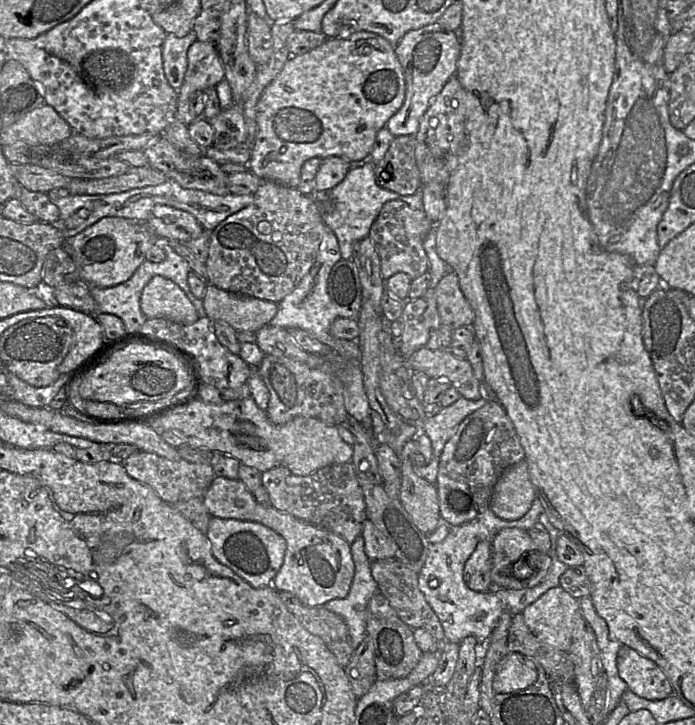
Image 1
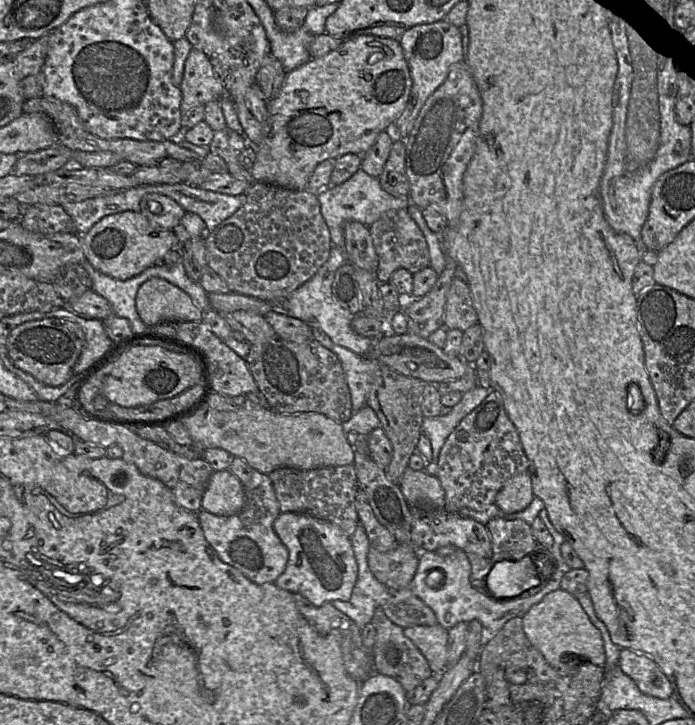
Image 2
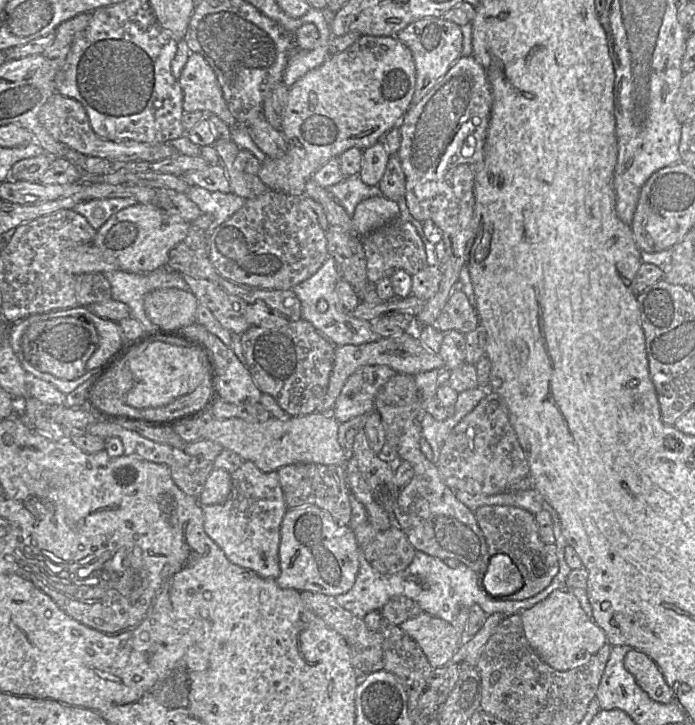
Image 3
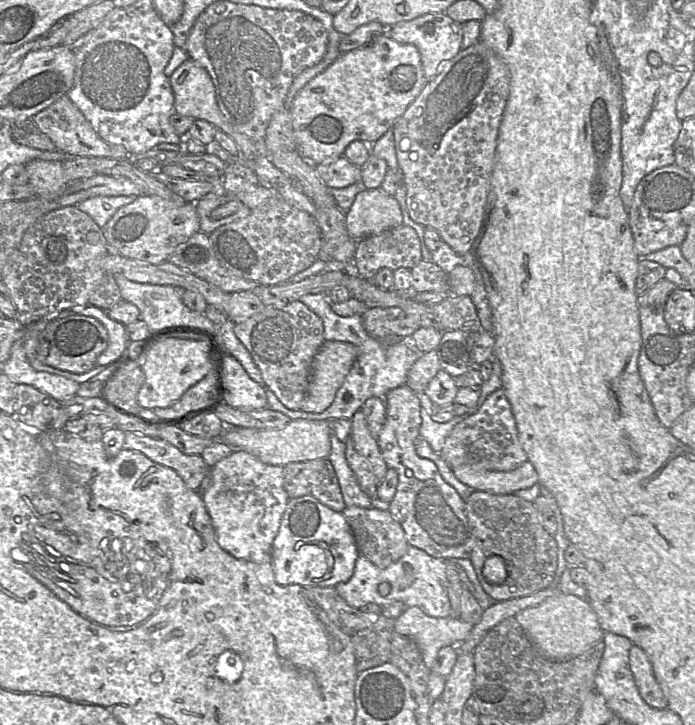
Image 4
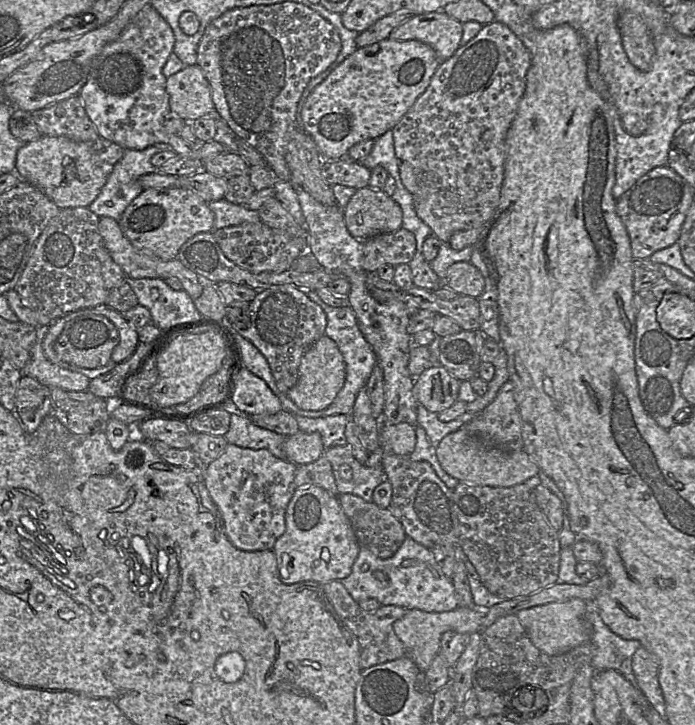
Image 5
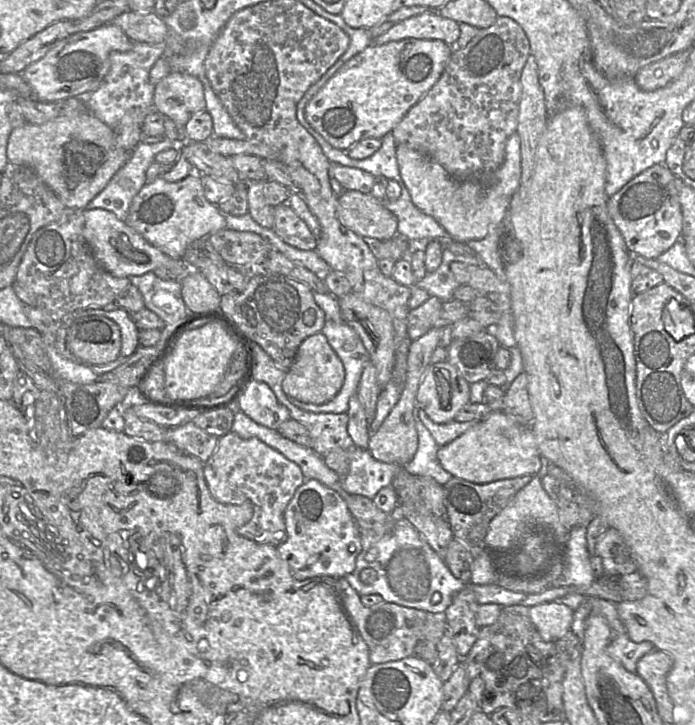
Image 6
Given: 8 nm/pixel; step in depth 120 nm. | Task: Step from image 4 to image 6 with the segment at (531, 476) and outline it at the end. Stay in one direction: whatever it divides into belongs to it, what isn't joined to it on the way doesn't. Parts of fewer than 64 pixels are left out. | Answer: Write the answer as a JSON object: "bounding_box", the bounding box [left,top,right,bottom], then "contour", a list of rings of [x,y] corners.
{"bounding_box":[437,411,541,484],"contour":[[[490,411],[469,430],[440,447],[437,459],[452,476],[477,484],[537,475],[541,468],[540,452],[531,427],[517,424],[503,411]]]}

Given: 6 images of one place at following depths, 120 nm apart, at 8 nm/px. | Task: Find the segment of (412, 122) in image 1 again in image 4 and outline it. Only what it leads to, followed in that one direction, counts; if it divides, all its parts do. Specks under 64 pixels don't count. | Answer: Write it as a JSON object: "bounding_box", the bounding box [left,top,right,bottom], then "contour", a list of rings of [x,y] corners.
{"bounding_box":[387,13,462,80],"contour":[[[428,13],[409,21],[399,22],[387,29],[388,35],[403,44],[417,47],[421,56],[423,74],[426,80],[433,79],[440,68],[461,50],[462,24],[451,19],[446,13]]]}

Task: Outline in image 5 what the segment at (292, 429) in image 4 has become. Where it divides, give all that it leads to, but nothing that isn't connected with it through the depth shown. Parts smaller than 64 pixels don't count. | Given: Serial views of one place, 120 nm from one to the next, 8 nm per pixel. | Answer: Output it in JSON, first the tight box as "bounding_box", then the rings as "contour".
{"bounding_box":[285,432,324,465],"contour":[[[317,432],[298,433],[285,438],[285,458],[295,465],[306,465],[317,461],[324,453],[321,435]]]}

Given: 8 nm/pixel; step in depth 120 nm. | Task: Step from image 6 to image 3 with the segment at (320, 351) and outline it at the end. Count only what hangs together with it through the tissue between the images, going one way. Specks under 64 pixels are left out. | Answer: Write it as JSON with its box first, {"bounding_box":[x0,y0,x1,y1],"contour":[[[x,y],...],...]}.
{"bounding_box":[315,332,445,413],"contour":[[[407,332],[361,345],[336,346],[328,390],[315,412],[327,413],[328,411],[331,411],[347,379],[359,367],[366,365],[386,365],[396,371],[396,373],[412,376],[434,369],[445,370],[441,356],[438,353],[427,349],[418,338],[413,337]]]}

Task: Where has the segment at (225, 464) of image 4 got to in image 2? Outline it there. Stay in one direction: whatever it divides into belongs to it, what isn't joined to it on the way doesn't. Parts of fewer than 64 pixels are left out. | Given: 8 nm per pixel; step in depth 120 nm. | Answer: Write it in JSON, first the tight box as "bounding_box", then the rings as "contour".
{"bounding_box":[197,470,288,583],"contour":[[[253,470],[244,490],[245,505],[237,514],[218,516],[201,509],[197,517],[204,537],[223,562],[239,570],[253,583],[274,583],[288,559],[287,548],[273,530],[273,523],[281,513],[279,503],[270,478],[257,470]]]}

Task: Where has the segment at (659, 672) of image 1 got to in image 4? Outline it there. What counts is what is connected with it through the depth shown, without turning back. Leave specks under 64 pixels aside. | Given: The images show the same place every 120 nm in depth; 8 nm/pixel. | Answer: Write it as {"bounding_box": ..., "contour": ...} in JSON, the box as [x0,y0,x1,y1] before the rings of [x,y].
{"bounding_box":[629,644,667,708],"contour":[[[634,644],[629,652],[629,665],[643,700],[653,708],[667,708],[667,701],[655,678],[649,657]]]}

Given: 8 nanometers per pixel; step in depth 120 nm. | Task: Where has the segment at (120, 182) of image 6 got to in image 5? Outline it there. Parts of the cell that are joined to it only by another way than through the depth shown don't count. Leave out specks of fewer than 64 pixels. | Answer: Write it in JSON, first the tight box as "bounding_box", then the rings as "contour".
{"bounding_box":[87,146,158,221],"contour":[[[155,146],[125,150],[122,158],[113,165],[100,193],[87,208],[98,217],[119,221],[126,207],[143,191],[139,178],[155,172],[151,158],[158,152]]]}

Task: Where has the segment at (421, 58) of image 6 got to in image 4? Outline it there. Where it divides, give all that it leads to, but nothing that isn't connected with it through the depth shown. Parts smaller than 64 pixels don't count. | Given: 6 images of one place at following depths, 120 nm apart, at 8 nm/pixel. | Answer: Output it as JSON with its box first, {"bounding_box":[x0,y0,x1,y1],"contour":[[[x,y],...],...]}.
{"bounding_box":[290,33,427,165],"contour":[[[387,33],[377,35],[366,45],[343,52],[323,72],[310,80],[295,96],[290,112],[297,150],[314,165],[344,155],[348,145],[361,140],[368,145],[376,142],[420,94],[427,80],[416,46],[393,40]]]}

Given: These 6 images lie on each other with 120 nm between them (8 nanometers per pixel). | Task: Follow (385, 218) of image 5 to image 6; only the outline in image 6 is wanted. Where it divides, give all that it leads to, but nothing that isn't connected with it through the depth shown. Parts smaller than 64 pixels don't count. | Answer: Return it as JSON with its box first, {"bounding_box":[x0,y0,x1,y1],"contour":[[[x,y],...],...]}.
{"bounding_box":[337,191,398,241],"contour":[[[344,191],[338,196],[337,215],[342,225],[368,241],[389,240],[398,234],[397,217],[371,193]]]}

